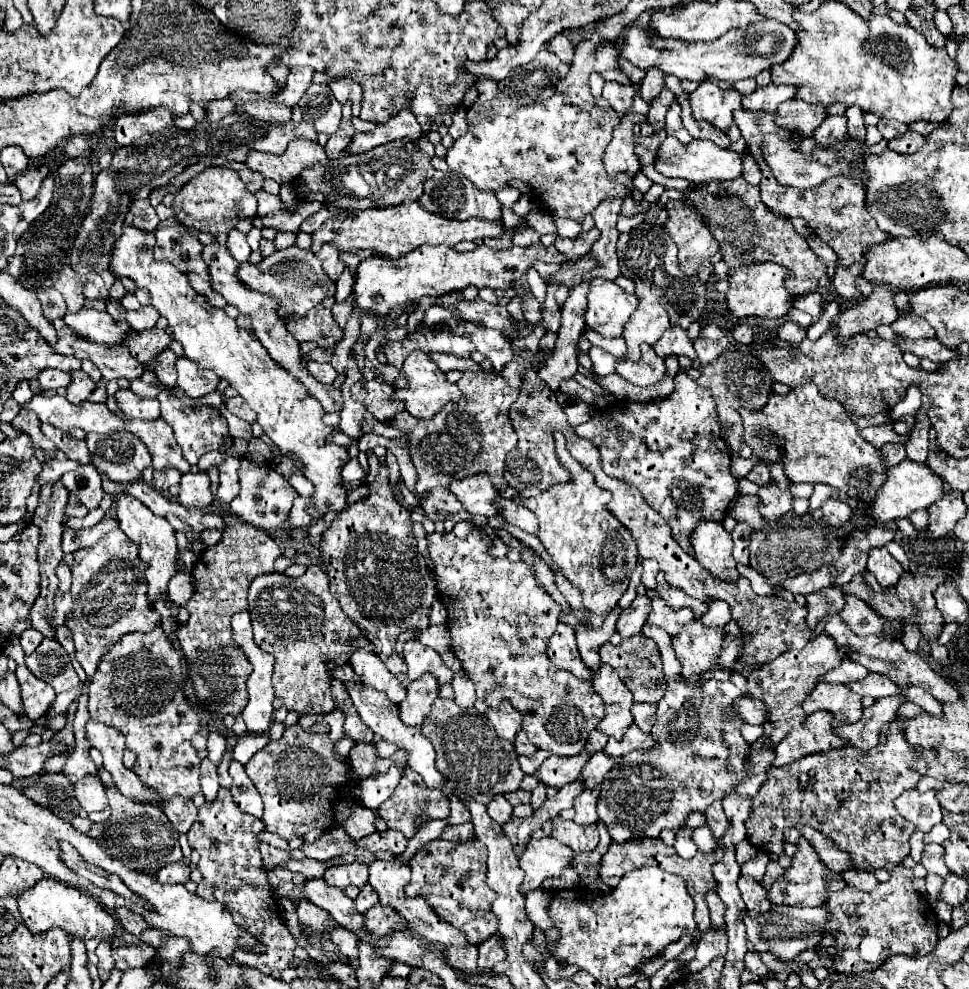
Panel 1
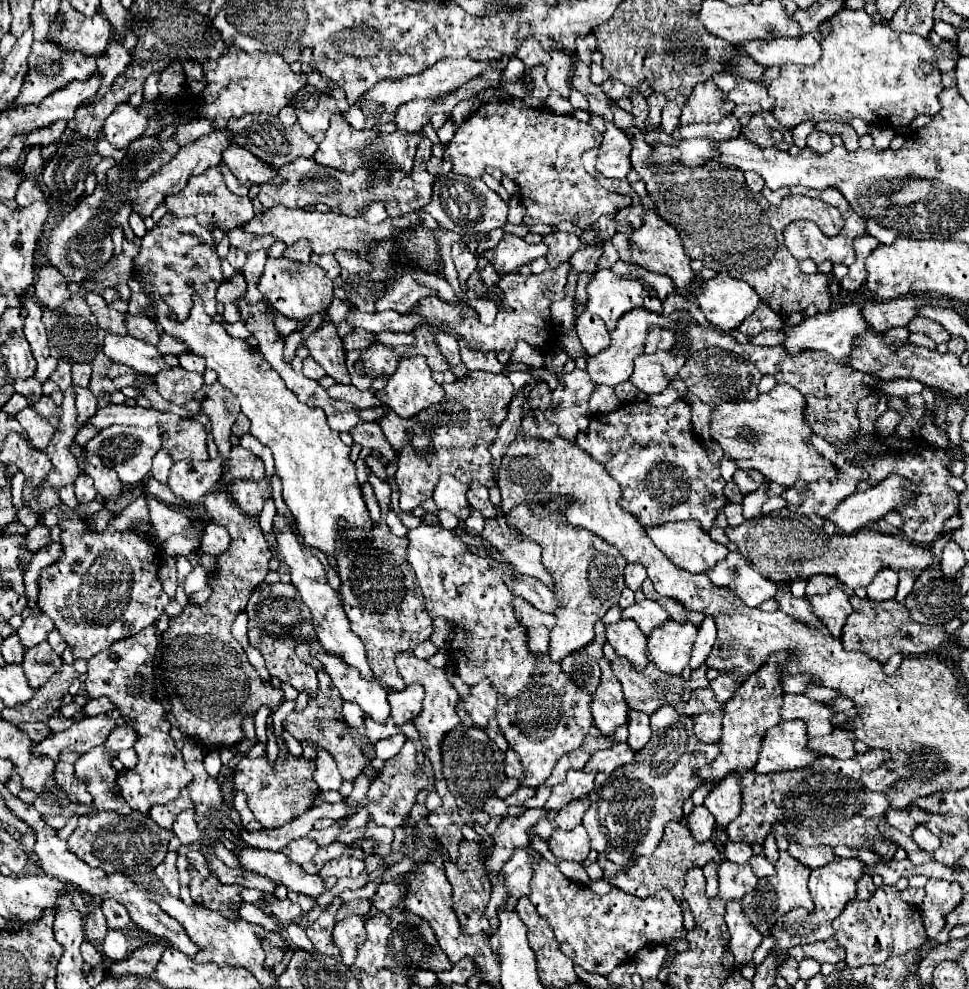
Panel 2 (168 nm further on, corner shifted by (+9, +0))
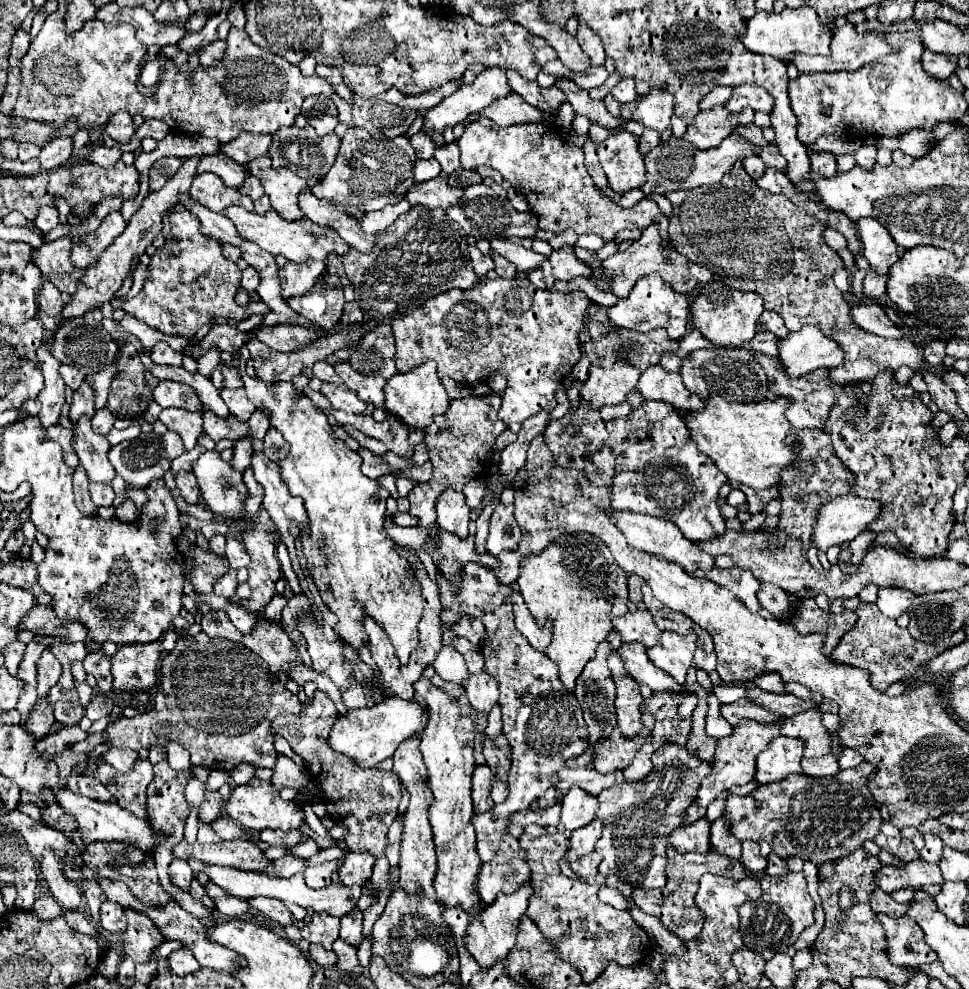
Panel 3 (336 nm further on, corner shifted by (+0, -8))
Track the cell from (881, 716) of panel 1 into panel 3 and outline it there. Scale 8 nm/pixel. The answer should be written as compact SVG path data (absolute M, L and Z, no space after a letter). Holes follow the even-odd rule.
M824 755L820 759L802 759L802 775L808 777L832 777L838 773L838 759Z

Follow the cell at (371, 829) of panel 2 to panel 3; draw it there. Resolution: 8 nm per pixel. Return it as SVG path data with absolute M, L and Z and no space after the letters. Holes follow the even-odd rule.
M316 691L312 701L302 709L300 715L278 715L272 721L270 733L284 737L292 751L304 759L306 769L310 771L312 781L320 781L322 801L326 803L328 817L338 825L346 827L344 843L350 851L368 851L374 857L382 857L388 845L386 833L398 815L398 805L402 799L400 779L392 771L360 771L356 763L352 763L346 755L338 755L328 747L328 731L332 723L338 719L338 711L334 703L326 697L326 693Z

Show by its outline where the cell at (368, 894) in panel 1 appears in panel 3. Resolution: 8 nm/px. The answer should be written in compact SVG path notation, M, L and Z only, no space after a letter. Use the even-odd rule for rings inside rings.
M354 909L350 915L342 919L340 939L350 943L352 947L360 947L362 943L362 911L360 909Z

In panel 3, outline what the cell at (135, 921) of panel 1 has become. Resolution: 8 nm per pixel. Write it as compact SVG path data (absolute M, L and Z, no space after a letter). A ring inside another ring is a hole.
M104 901L100 907L100 927L108 933L124 933L126 915L122 905L114 901Z

